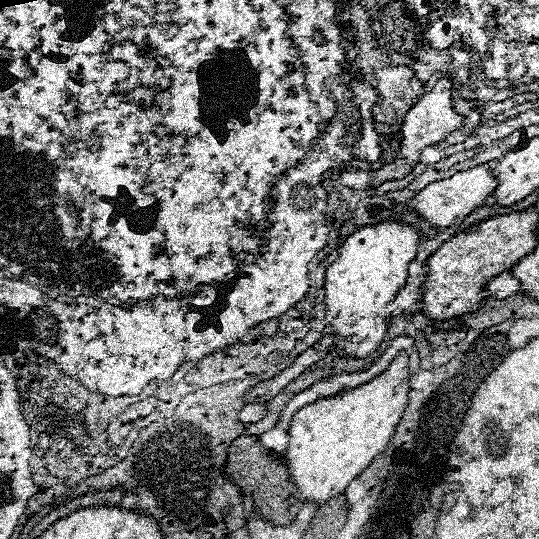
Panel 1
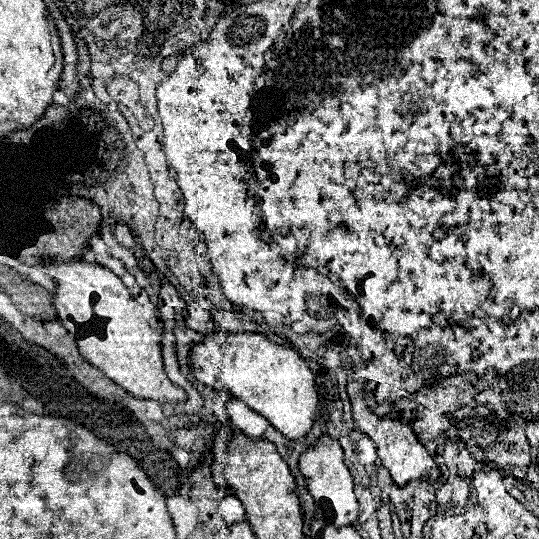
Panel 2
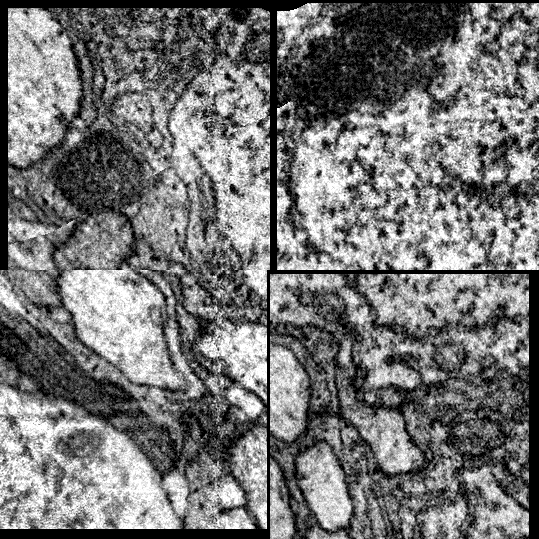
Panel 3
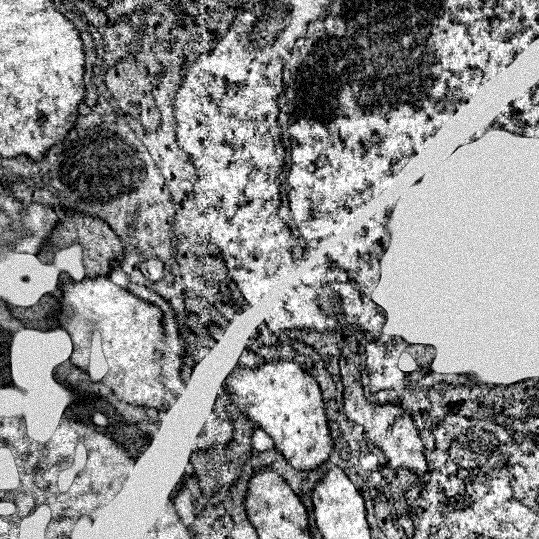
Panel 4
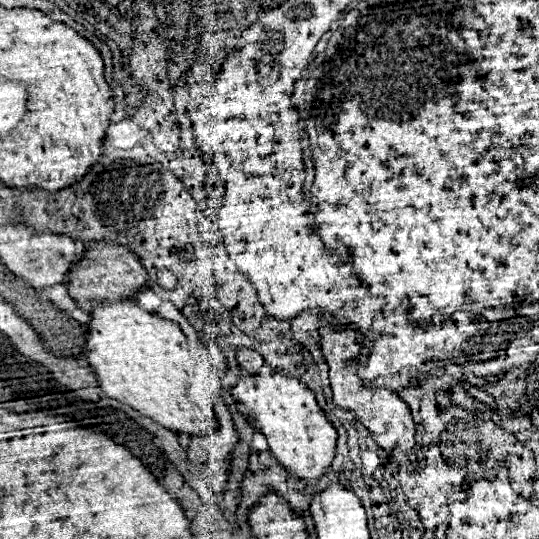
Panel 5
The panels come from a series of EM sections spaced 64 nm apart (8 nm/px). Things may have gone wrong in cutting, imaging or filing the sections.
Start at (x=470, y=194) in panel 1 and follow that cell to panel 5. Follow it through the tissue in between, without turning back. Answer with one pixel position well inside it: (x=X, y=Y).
(x=341, y=520)

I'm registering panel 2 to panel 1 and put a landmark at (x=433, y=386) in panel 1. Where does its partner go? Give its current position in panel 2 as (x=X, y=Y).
(x=140, y=417)

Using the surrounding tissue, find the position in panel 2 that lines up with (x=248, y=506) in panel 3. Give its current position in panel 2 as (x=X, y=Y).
(x=253, y=528)

